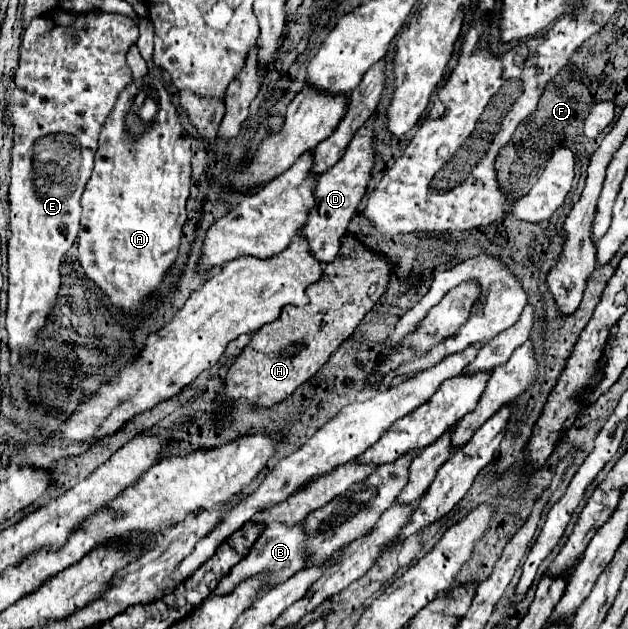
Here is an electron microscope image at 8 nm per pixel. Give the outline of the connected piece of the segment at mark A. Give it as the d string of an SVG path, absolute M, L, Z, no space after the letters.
M151 72L141 80L133 80L119 94L109 112L95 152L95 168L81 196L81 230L79 230L79 262L85 274L103 290L113 306L133 314L163 280L165 272L177 258L181 230L185 224L185 202L191 182L191 136L187 134L171 96Z

